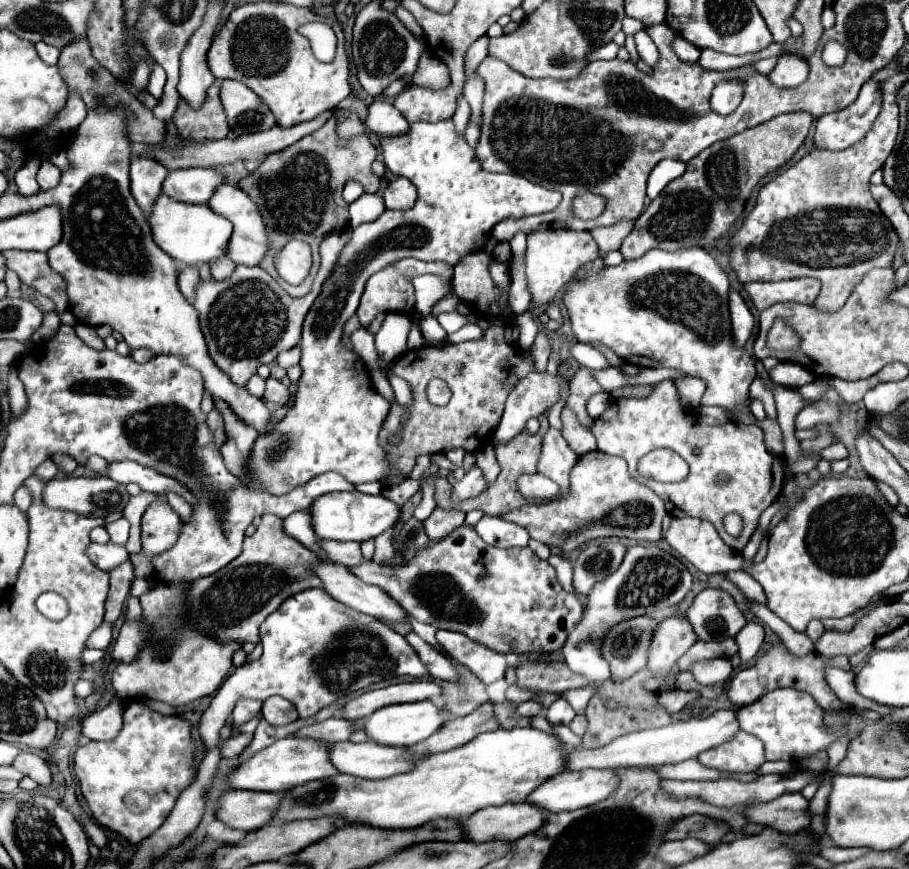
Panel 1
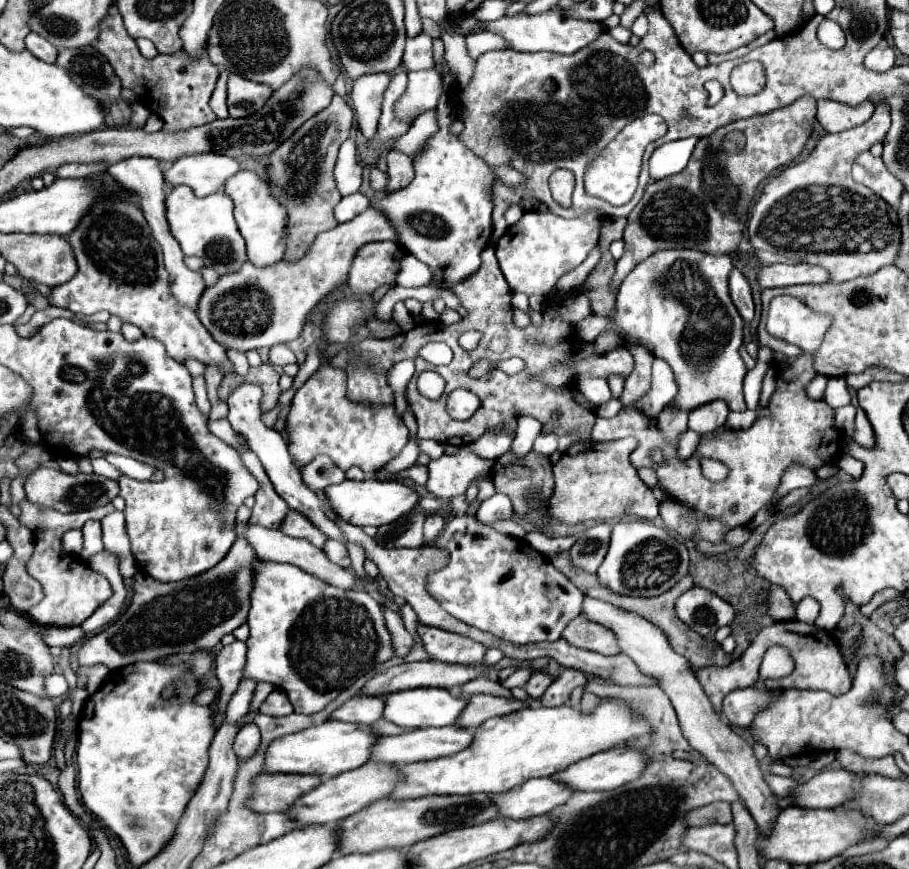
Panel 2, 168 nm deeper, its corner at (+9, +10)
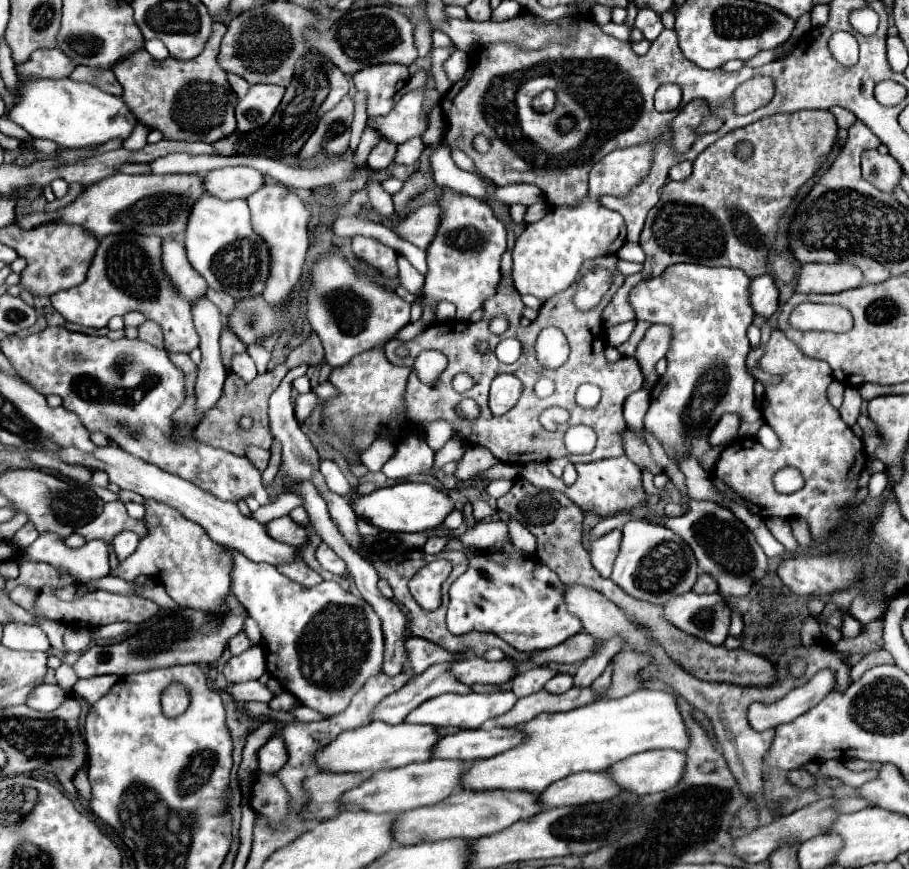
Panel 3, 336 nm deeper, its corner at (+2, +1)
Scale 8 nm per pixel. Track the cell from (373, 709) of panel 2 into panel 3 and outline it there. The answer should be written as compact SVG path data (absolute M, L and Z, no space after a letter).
M451 663L435 665L423 671L421 675L415 675L409 679L399 691L387 695L371 713L371 721L383 721L383 723L401 723L409 711L413 711L423 701L443 695L443 693L471 693L471 687L459 683L457 679L451 679L447 675L447 667Z

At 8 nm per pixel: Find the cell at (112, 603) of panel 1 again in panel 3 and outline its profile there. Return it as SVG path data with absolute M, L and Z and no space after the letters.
M67 627L65 631L65 647L67 651L85 651L91 641L93 641L93 635L89 629L75 629L75 627Z

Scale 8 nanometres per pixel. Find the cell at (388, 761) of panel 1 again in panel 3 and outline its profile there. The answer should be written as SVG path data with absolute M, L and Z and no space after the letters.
M493 727L491 731L459 731L439 739L431 747L431 759L455 759L463 763L471 763L475 759L489 759L521 743L521 737L523 735L515 729L503 727Z

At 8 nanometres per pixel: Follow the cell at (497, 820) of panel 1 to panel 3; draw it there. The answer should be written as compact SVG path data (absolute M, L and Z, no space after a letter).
M585 771L551 783L539 795L539 805L543 809L555 809L555 807L567 807L567 805L599 803L615 797L617 793L619 793L619 787L613 783L609 771L601 771L601 773Z

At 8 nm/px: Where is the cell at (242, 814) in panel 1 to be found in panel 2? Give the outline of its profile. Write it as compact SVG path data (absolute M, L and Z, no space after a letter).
M260 774L254 780L250 808L254 812L286 812L300 796L320 784L314 774Z

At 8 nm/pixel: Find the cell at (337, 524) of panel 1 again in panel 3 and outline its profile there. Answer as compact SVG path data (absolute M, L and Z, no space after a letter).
M397 483L393 487L377 489L369 495L357 495L353 491L353 511L357 517L369 521L381 531L393 531L393 533L415 533L415 531L429 531L435 529L447 513L453 511L453 503L447 497L447 493L427 485L427 483Z

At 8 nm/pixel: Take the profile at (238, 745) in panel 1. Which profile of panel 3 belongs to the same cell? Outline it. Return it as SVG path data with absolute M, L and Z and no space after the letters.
M273 735L259 751L257 751L257 761L259 761L259 771L263 773L277 773L285 761L287 761L287 749L283 739L279 735Z

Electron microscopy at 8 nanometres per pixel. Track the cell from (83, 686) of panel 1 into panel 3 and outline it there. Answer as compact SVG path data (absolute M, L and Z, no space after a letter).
M43 683L31 693L31 699L27 699L27 705L39 711L53 711L69 697L69 693L71 691L59 687L57 683Z

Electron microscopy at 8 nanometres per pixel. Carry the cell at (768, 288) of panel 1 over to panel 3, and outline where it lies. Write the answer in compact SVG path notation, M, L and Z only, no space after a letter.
M817 263L801 265L797 273L797 293L841 293L863 283L859 269L847 267L847 263Z

